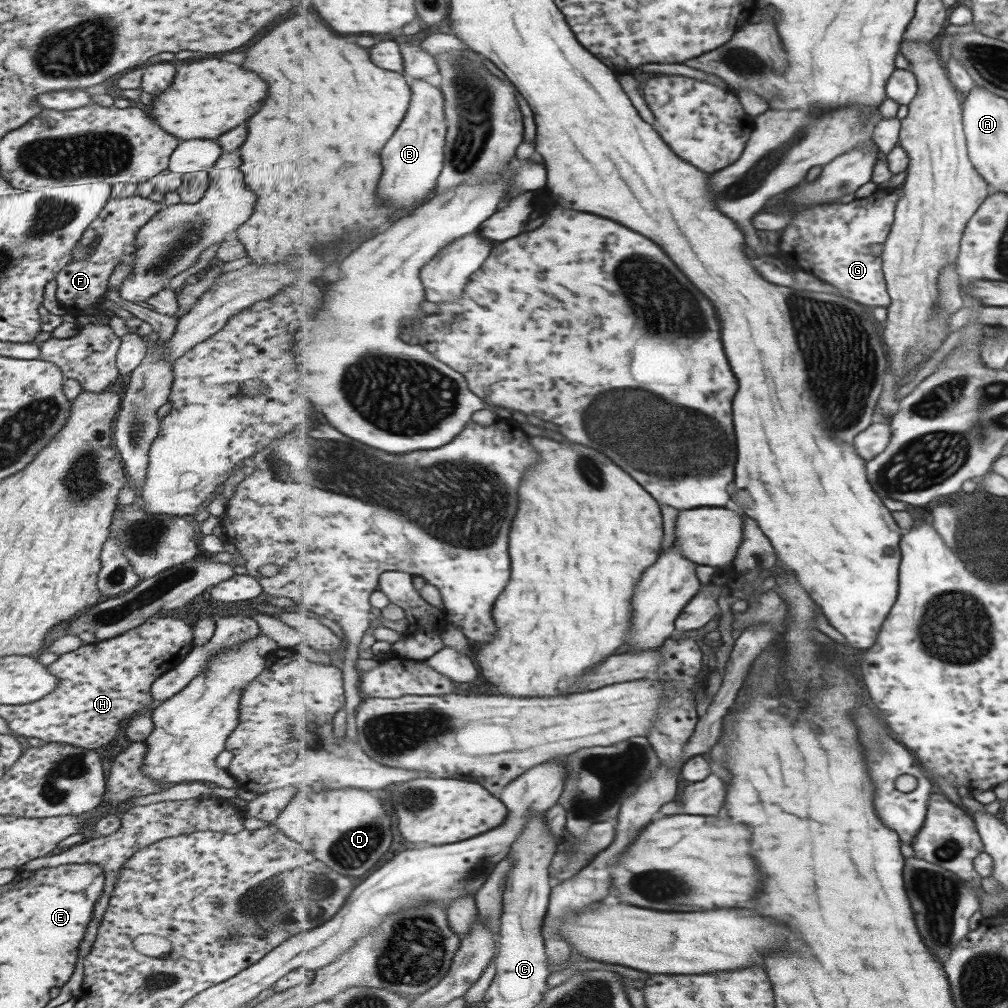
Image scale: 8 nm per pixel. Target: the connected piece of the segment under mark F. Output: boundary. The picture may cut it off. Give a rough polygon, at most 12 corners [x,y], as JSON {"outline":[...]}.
{"outline":[[109,199],[76,244],[92,246],[54,276],[71,316],[99,316],[116,264],[132,267],[135,235],[165,207]]}

